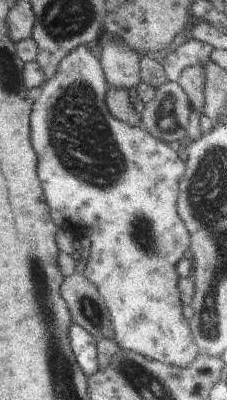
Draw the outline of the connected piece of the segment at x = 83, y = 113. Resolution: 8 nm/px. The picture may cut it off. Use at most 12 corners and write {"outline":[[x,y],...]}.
{"outline":[[95,49],[32,109],[58,229],[88,236],[114,347],[199,355],[177,147],[108,110]]}

